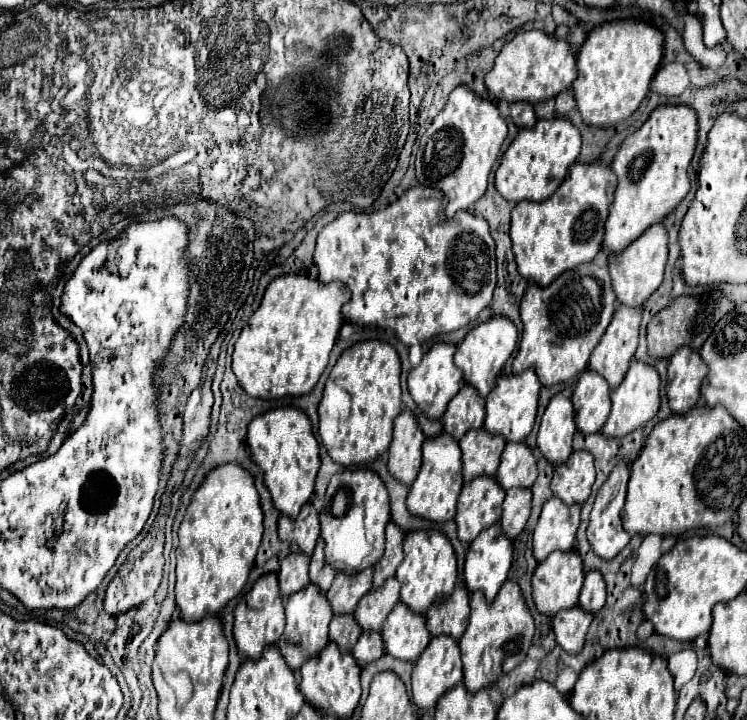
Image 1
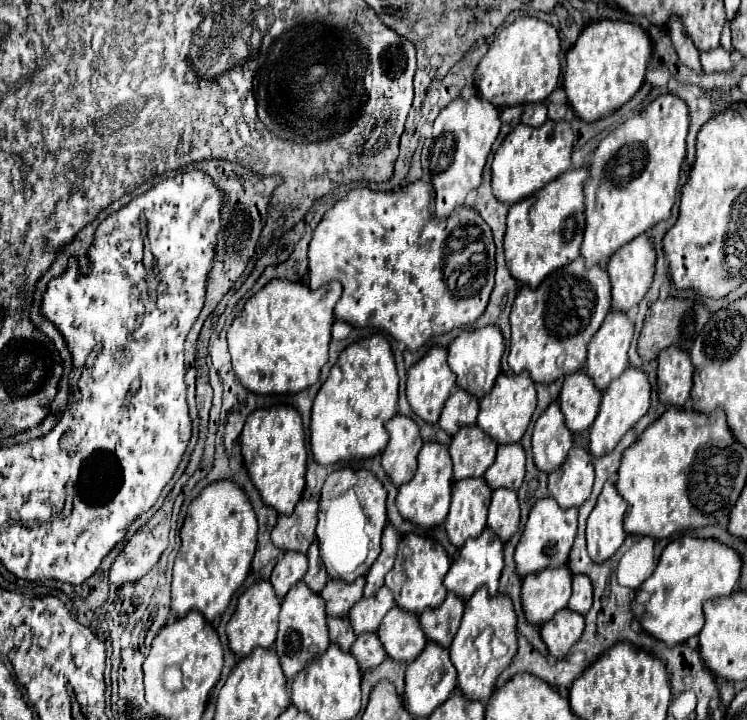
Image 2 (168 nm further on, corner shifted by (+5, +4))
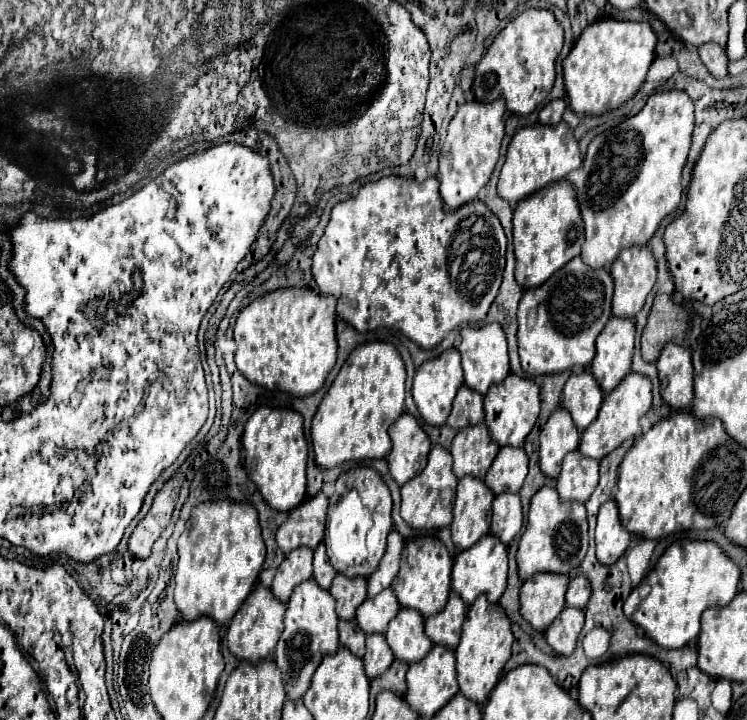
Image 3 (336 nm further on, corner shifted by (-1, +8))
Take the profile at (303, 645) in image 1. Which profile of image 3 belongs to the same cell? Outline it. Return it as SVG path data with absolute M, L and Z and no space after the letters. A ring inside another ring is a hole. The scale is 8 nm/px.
M308 579L294 589L284 617L284 631L276 645L276 665L282 671L286 695L290 699L300 699L306 693L312 673L316 671L324 655L336 653L338 649L336 623L338 617L334 613L334 597L328 591L320 589L314 579Z

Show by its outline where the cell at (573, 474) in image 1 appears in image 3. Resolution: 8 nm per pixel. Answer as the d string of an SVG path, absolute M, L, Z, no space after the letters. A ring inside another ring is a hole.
M572 451L562 461L558 475L558 495L562 501L588 501L598 485L598 461L586 459L580 451Z

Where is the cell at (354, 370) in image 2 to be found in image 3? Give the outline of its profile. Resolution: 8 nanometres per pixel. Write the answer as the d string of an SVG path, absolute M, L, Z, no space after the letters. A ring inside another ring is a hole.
M370 341L358 345L312 419L312 447L318 467L332 469L346 461L386 457L392 447L388 427L404 413L404 381L404 361L392 343Z

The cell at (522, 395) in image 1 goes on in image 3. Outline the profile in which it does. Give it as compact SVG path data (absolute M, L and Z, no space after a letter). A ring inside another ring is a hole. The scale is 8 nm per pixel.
M510 373L500 385L492 385L492 389L484 395L484 411L486 411L486 425L492 433L492 439L504 445L522 445L524 437L532 431L538 413L540 413L540 387L526 379Z

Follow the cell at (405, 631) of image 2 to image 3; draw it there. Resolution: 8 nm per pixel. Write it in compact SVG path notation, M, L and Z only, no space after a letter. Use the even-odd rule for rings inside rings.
M400 609L390 621L386 631L386 641L400 661L420 661L432 649L432 641L424 633L424 617L414 609Z

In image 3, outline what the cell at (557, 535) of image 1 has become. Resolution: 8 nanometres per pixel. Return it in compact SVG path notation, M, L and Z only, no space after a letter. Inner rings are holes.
M540 489L532 497L528 511L528 525L520 537L516 561L520 579L528 579L534 573L572 573L584 559L588 549L588 523L586 509L582 503L564 503L560 501L556 489Z

